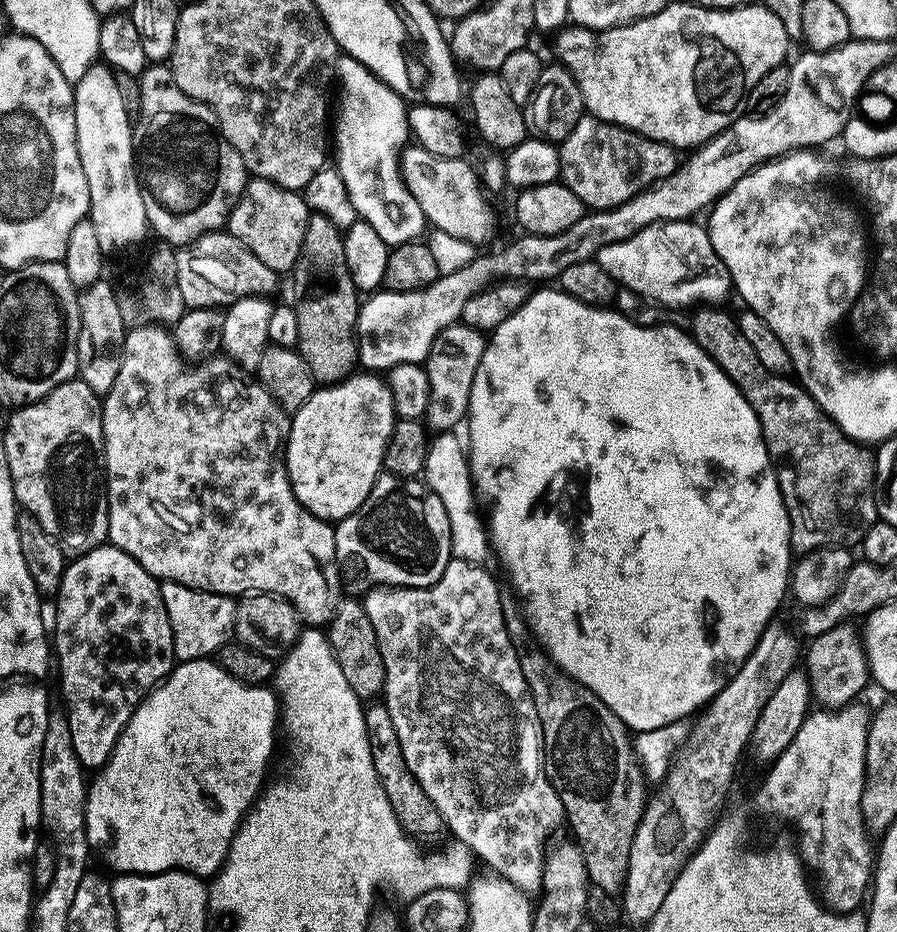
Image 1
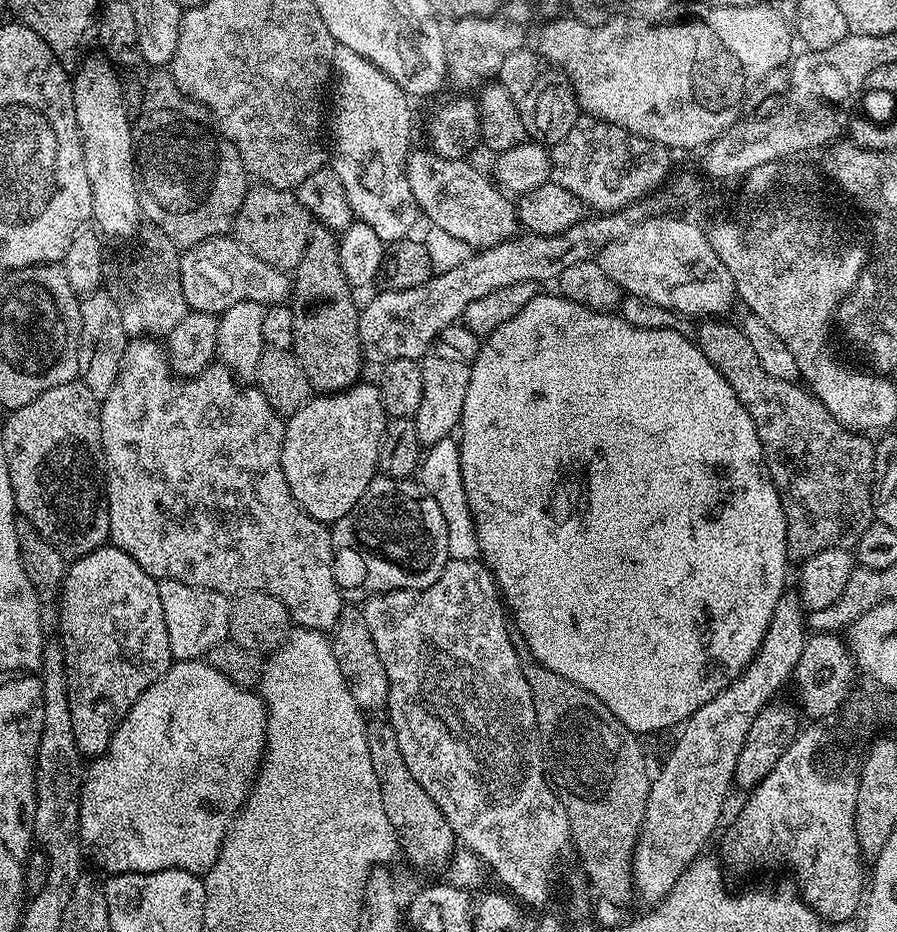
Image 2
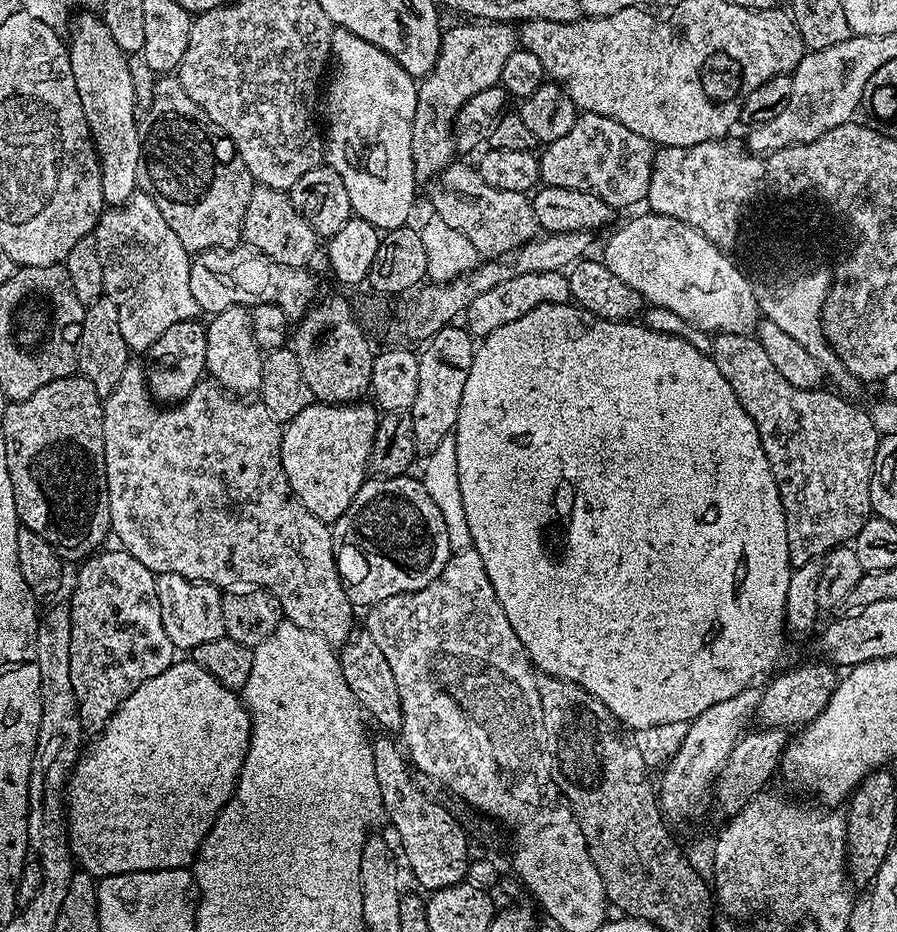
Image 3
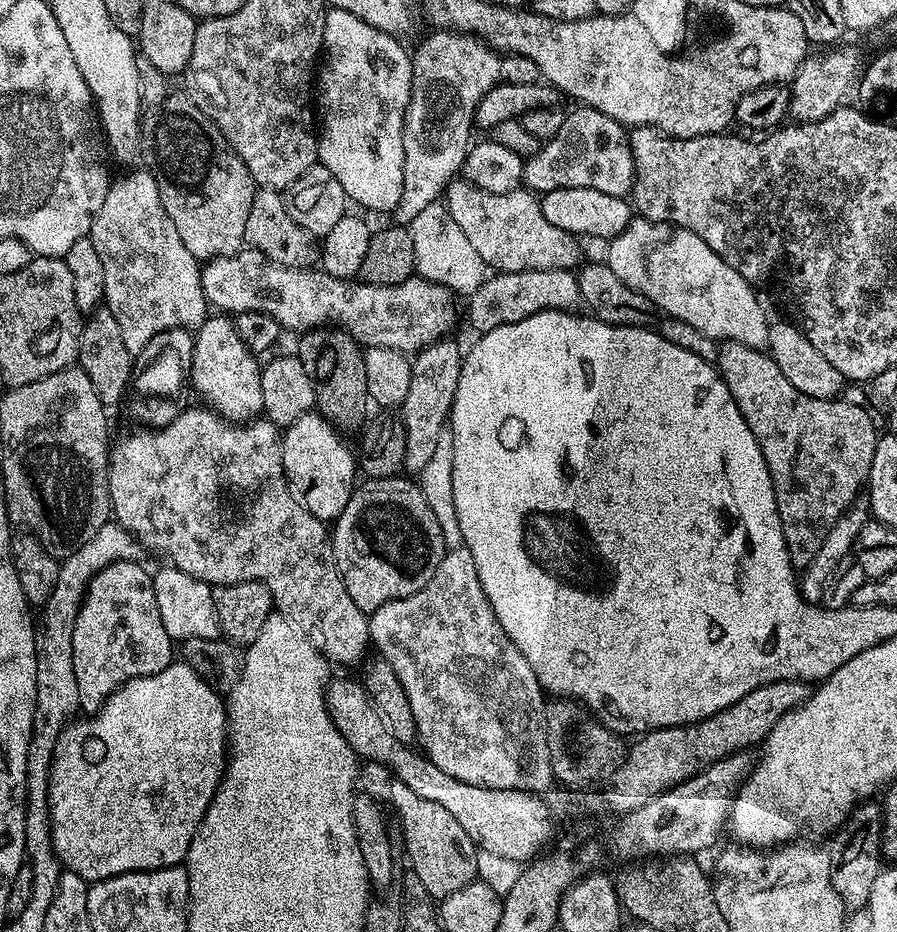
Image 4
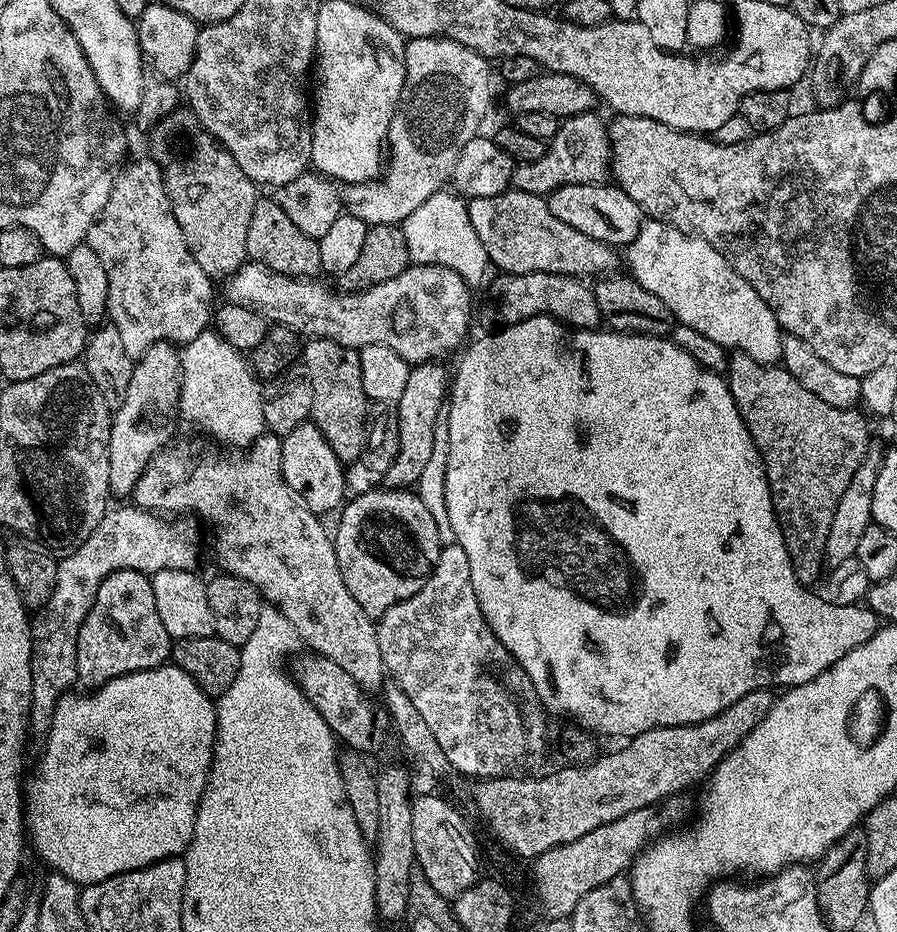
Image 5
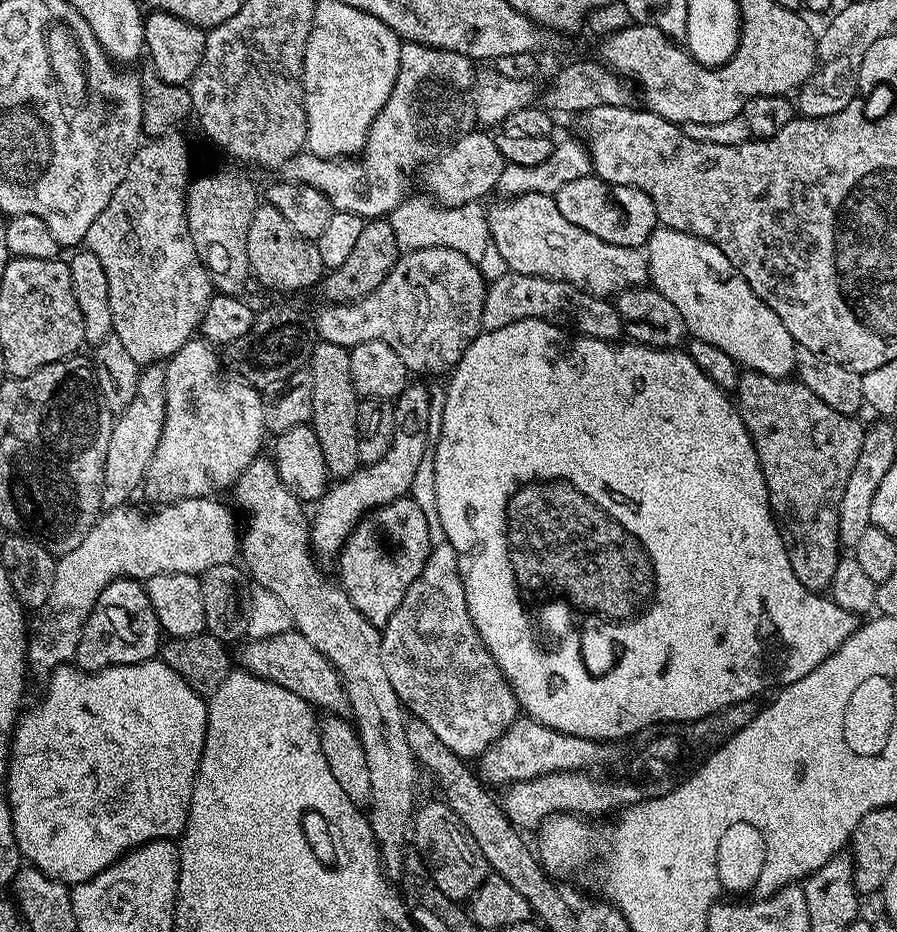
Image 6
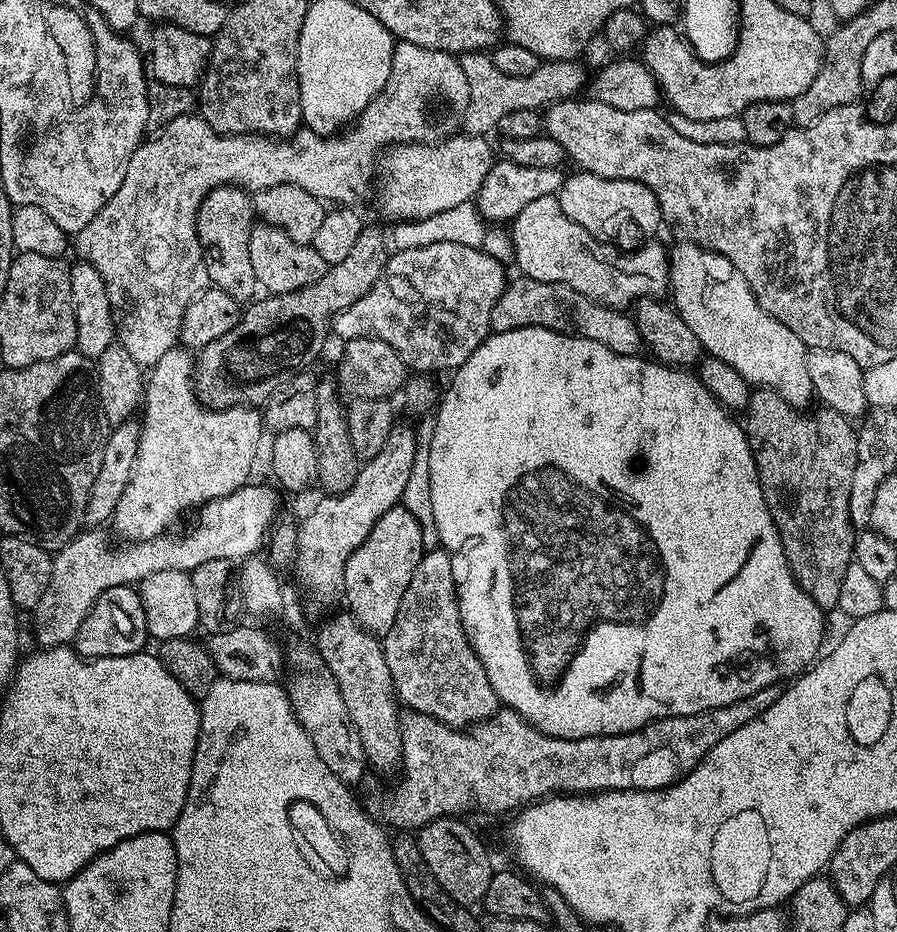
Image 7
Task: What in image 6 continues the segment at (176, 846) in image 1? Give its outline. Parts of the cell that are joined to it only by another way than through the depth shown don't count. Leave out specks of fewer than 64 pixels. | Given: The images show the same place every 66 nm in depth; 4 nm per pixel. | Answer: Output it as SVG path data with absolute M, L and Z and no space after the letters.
M159 658L141 664L104 668L100 672L84 672L75 666L65 666L56 669L47 677L46 684L48 684L48 696L41 698L40 708L32 708L29 712L27 709L17 719L14 739L10 745L6 791L14 826L14 838L20 848L21 857L42 874L69 886L75 886L102 874L102 870L127 856L134 848L141 848L152 840L171 840L183 836L184 827L188 824L194 782L202 758L202 746L206 742L208 705L205 697L192 691L192 687L178 674L174 674L174 670L170 670L170 666L166 666Z

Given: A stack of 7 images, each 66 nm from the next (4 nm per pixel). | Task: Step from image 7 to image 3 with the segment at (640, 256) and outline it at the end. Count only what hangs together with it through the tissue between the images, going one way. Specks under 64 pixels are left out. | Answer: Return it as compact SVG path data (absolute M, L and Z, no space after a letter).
M453 162L431 177L428 200L435 215L453 230L466 234L482 258L499 258L536 239L538 225L531 199L523 192L498 190L480 176L475 167Z

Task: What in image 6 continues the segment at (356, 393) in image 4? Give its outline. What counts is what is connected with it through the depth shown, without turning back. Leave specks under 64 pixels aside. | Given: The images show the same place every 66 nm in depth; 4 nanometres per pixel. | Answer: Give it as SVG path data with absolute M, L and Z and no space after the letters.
M323 342L317 343L312 349L310 371L314 382L314 410L310 423L318 438L318 446L322 446L322 456L326 458L329 477L335 478L337 481L346 480L362 466L358 458L358 410L361 397L356 394L354 378L350 378L349 349Z

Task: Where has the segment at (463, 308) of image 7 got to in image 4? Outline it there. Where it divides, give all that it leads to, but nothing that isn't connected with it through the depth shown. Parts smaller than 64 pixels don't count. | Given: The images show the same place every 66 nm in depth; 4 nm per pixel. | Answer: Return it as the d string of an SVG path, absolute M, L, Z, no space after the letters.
M245 246L239 252L235 252L233 256L219 256L214 260L209 260L201 267L200 282L204 296L207 298L209 305L213 309L219 310L224 314L235 314L237 312L265 312L270 314L270 318L274 318L280 323L281 329L288 328L295 334L303 334L310 332L314 328L322 328L325 326L335 326L341 328L343 332L348 332L352 335L353 340L364 348L389 348L390 350L398 350L405 354L415 354L428 347L430 344L435 344L437 340L443 340L449 335L448 332L452 328L452 323L456 320L456 300L457 297L453 294L445 284L437 284L435 280L421 280L413 278L402 282L401 284L391 284L390 286L376 286L371 282L357 282L355 279L351 280L336 280L330 274L326 274L319 267L313 266L311 268L284 268L281 264L273 264L258 251L257 248Z

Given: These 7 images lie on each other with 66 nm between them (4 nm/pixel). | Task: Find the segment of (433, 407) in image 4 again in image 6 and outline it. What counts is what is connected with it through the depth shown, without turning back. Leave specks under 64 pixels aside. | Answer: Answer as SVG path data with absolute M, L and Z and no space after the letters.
M416 382L409 383L392 404L394 410L394 438L390 438L390 450L373 464L361 466L353 476L333 483L315 505L316 516L311 517L312 550L321 561L339 557L350 534L358 522L368 513L395 500L407 497L414 486L414 477L422 458L430 454L428 427L434 424L432 396Z

